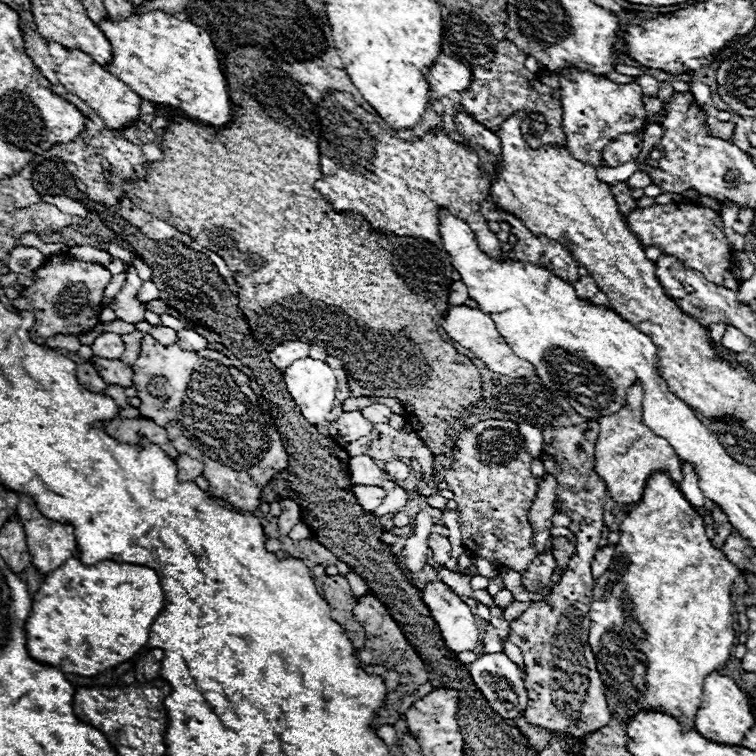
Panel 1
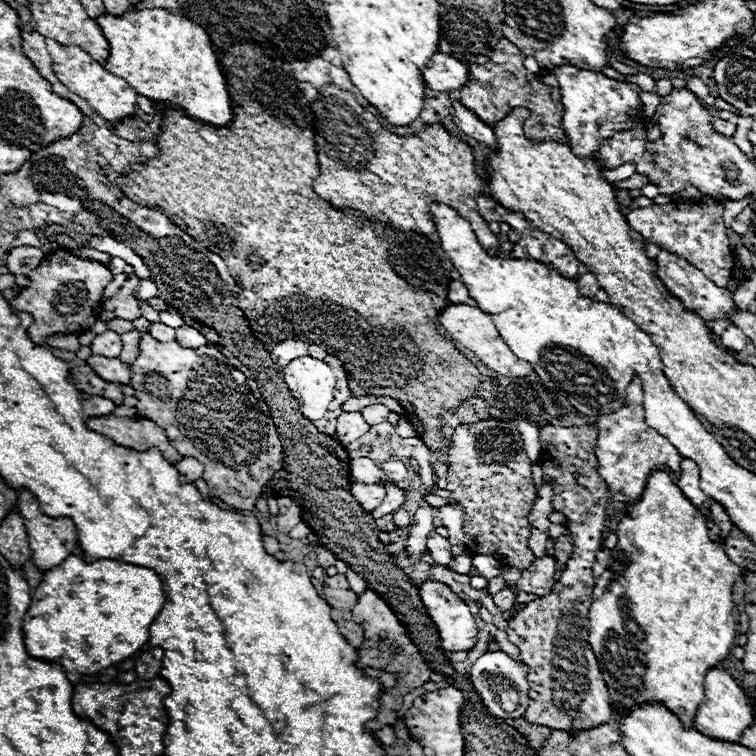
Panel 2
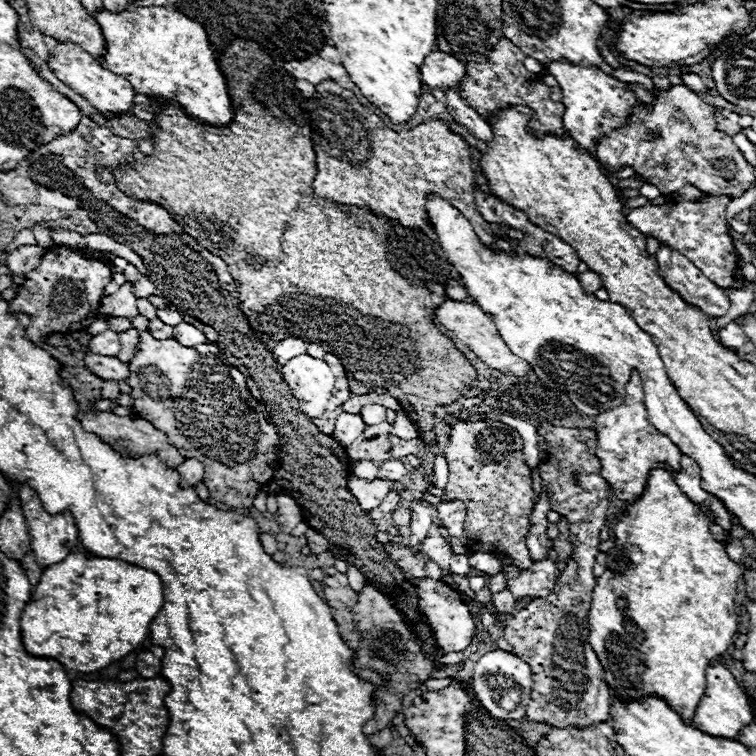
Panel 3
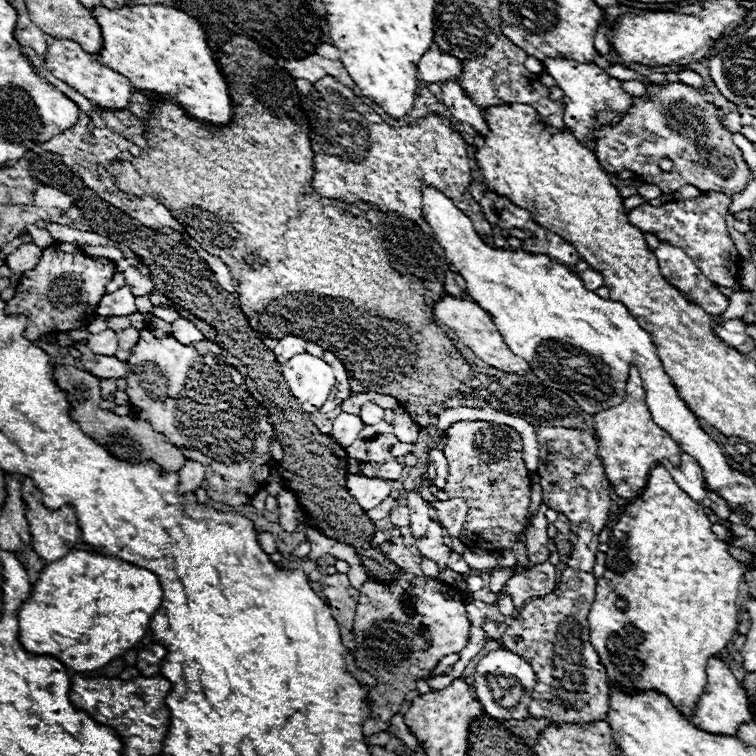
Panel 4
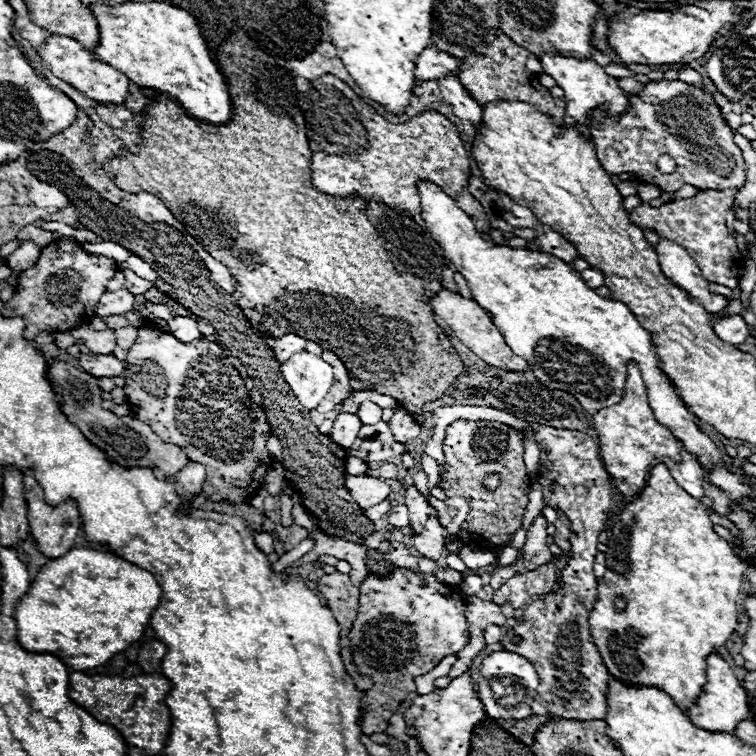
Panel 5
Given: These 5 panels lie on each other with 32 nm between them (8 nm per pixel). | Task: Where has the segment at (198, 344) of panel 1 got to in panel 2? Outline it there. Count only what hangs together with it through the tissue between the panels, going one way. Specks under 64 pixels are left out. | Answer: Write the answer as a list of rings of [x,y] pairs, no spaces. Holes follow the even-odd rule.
[[[188,324],[176,328],[176,342],[180,346],[204,346],[204,344],[208,344],[208,340],[196,328],[192,328]]]

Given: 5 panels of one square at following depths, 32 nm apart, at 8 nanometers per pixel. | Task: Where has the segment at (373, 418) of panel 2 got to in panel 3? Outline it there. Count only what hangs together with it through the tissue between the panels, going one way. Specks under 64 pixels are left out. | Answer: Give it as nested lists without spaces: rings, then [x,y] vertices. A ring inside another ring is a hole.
[[[368,404],[368,406],[362,408],[360,414],[362,414],[364,422],[370,426],[370,424],[382,422],[382,420],[386,418],[386,408],[384,408],[384,406],[378,406],[378,404]]]

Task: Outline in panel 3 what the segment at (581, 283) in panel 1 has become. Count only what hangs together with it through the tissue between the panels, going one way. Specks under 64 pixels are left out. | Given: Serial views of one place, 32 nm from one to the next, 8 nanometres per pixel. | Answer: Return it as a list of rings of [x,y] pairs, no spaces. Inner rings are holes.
[[[592,270],[578,274],[578,278],[582,278],[582,288],[586,288],[586,292],[592,292],[594,294],[598,288],[602,288],[600,276],[596,272],[592,272]]]

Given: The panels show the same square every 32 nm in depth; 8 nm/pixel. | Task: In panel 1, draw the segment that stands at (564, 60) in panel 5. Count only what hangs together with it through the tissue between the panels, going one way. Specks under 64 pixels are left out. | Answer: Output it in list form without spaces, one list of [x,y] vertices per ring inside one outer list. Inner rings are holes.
[[[564,68],[556,72],[560,80],[566,134],[566,148],[574,158],[602,166],[602,148],[610,144],[618,134],[642,130],[646,126],[646,112],[642,104],[642,90],[638,84],[616,84],[604,76],[582,72],[578,68]]]

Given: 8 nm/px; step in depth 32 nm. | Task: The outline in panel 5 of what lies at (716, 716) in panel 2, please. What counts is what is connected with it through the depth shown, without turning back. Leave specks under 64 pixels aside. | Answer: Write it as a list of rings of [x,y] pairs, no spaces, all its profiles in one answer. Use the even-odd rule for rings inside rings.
[[[710,654],[706,658],[706,684],[702,686],[702,694],[696,698],[694,706],[688,710],[690,720],[694,726],[700,726],[704,730],[716,730],[716,732],[734,732],[736,724],[742,718],[748,718],[748,698],[740,682],[736,680],[732,668],[722,660],[720,654]]]

